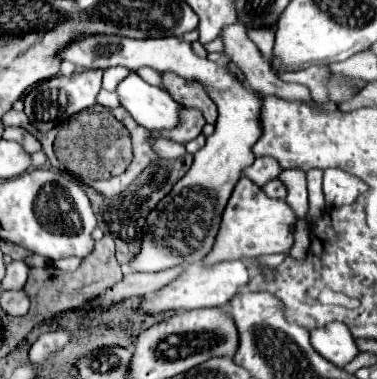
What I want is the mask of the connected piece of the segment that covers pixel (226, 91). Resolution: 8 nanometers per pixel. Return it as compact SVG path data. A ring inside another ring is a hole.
M90 36L90 40L78 40L78 44L72 44L70 48L66 48L66 52L62 52L62 60L70 60L70 62L74 62L78 66L84 66L84 68L100 68L100 70L110 68L110 66L126 66L130 70L138 70L140 66L150 66L158 72L174 72L174 74L178 74L186 80L200 82L206 88L208 96L218 106L218 120L216 120L214 134L208 136L206 146L194 154L194 164L186 172L186 176L172 188L168 198L162 198L158 202L156 210L146 218L144 236L142 236L142 250L130 264L136 272L160 272L160 270L166 270L166 268L172 268L172 266L178 266L178 264L200 262L214 246L224 208L226 208L226 204L232 196L232 190L234 190L236 182L242 176L242 170L246 166L250 166L256 158L254 152L252 152L252 146L262 136L260 114L262 114L262 98L264 96L260 92L252 90L250 86L242 84L242 80L238 80L228 66L220 66L218 62L210 62L208 58L198 56L194 52L192 44L184 42L182 38L130 40L130 38L120 38L120 36Z

